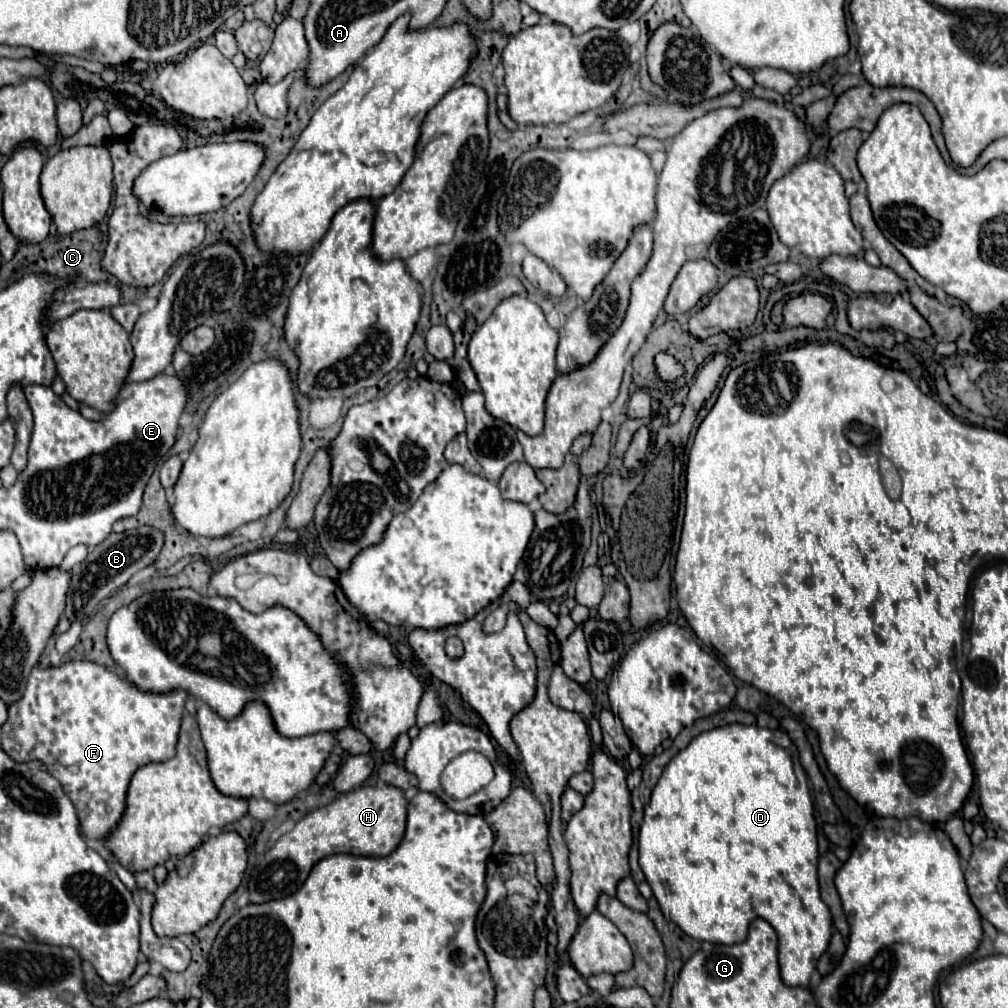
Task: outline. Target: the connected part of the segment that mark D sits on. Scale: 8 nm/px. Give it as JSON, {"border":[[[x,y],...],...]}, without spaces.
{"border":[[[741,723],[717,727],[717,729],[697,735],[683,751],[679,751],[669,761],[669,765],[663,769],[657,785],[653,787],[651,801],[649,801],[649,805],[645,805],[645,819],[643,819],[641,831],[639,831],[639,865],[647,877],[647,883],[653,889],[655,899],[659,901],[661,911],[669,913],[669,919],[673,923],[677,923],[693,939],[723,943],[723,945],[743,943],[747,937],[747,927],[755,917],[763,917],[765,921],[769,921],[779,937],[779,967],[781,967],[783,983],[785,985],[807,985],[821,953],[829,945],[831,913],[829,913],[827,905],[821,901],[819,889],[817,889],[817,859],[819,859],[817,825],[815,825],[815,817],[813,817],[813,801],[809,795],[807,775],[797,759],[797,753],[793,751],[795,747],[785,749],[779,745],[793,745],[785,731],[779,731],[779,729],[771,731],[771,729],[761,729],[755,725],[741,725]]]}

